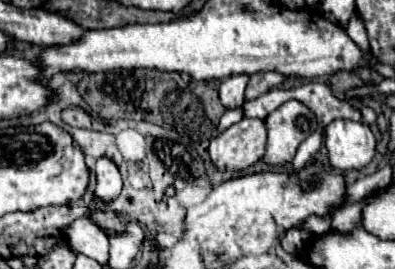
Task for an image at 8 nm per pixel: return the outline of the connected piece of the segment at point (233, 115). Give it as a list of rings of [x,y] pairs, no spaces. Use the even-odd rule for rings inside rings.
[[[242,107],[227,110],[220,119],[218,128],[220,128],[220,130],[225,130],[229,128],[231,125],[238,123],[242,118],[243,118]]]

